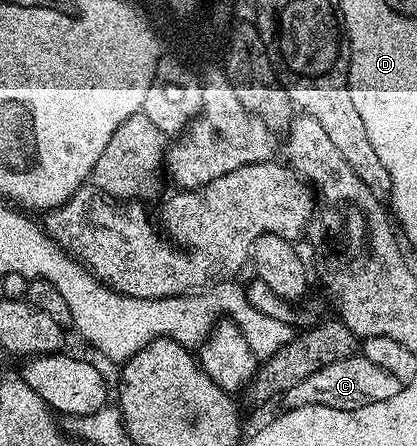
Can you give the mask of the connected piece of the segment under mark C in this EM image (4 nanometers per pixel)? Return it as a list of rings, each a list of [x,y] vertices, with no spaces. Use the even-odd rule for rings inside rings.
[[[362,353],[350,355],[345,361],[333,361],[333,365],[325,365],[325,369],[317,369],[310,377],[305,377],[293,389],[289,389],[281,397],[284,408],[308,407],[309,405],[325,405],[329,409],[352,411],[365,405],[374,405],[377,401],[389,401],[389,397],[397,397],[400,383],[393,373],[385,373],[385,369],[373,365]]]

